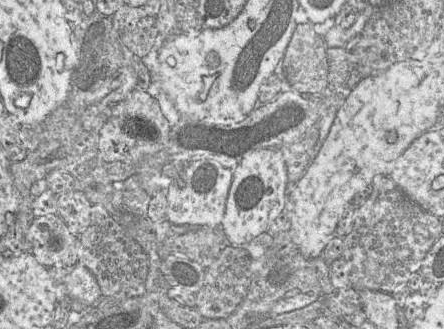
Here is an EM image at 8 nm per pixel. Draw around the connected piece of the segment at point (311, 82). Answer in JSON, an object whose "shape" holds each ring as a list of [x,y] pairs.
{"shape":[[[311,23],[297,24],[280,70],[289,85],[298,92],[320,93],[326,89],[327,47]]]}

